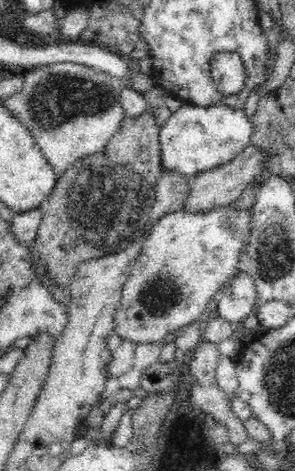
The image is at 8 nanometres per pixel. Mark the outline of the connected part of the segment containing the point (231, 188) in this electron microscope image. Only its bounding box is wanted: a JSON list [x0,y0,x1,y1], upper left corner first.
[180,144,269,212]

